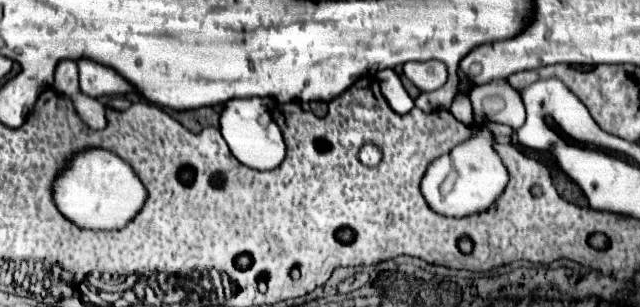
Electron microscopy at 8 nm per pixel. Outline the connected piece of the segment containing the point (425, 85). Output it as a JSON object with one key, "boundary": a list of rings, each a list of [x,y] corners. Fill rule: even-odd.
{"boundary":[[[440,60],[406,62],[404,74],[420,92],[438,90],[442,84],[446,84],[446,78],[448,78],[446,64],[442,64]]]}

